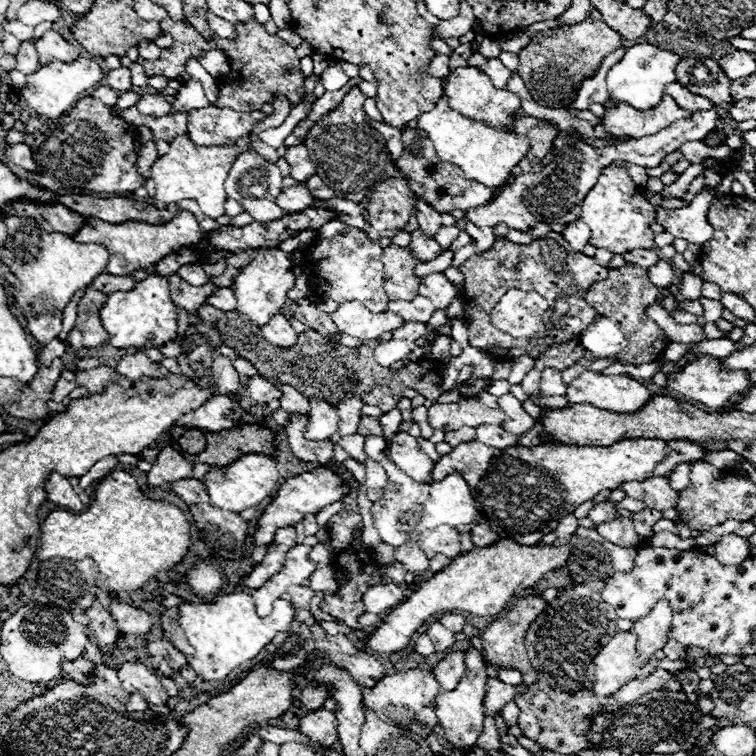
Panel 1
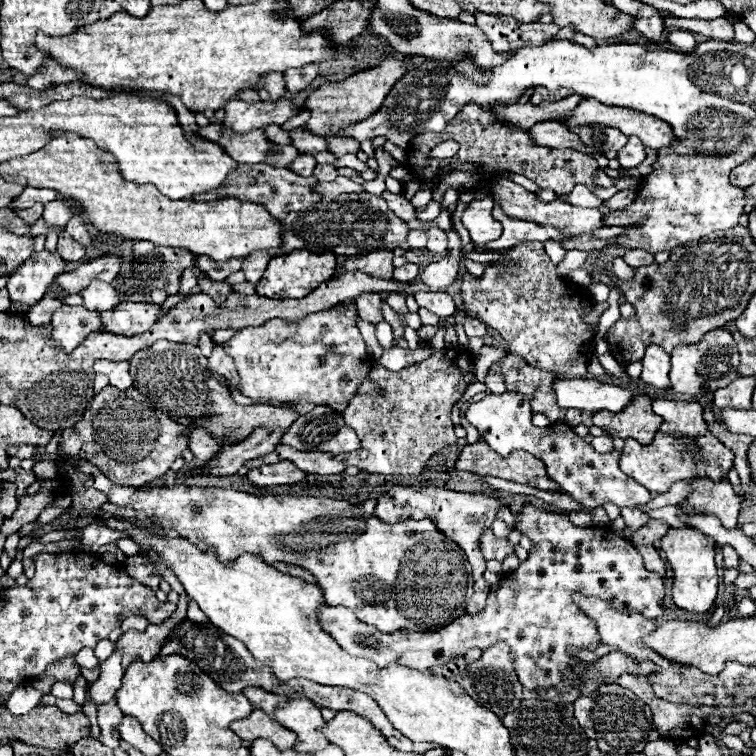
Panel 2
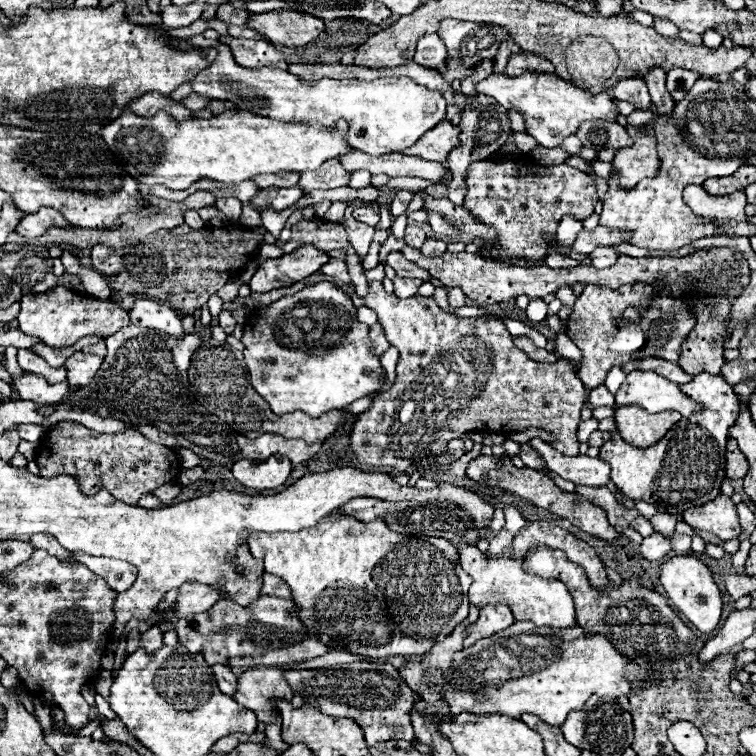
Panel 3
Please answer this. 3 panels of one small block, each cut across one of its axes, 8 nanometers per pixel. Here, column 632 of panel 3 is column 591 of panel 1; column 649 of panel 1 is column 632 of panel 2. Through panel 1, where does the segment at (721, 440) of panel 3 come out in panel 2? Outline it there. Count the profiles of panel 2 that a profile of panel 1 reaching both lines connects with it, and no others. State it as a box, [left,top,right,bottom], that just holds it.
[620,400,734,494]

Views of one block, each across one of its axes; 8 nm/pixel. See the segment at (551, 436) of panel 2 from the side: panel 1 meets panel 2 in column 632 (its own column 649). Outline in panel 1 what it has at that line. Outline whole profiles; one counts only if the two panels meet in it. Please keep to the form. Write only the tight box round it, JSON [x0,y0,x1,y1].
[622,478,678,510]

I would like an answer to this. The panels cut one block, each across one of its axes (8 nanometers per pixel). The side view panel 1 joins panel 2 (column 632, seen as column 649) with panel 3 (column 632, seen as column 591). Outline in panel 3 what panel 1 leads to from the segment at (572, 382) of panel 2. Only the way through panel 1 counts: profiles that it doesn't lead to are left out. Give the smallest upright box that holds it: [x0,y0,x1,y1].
[616,372,704,418]

